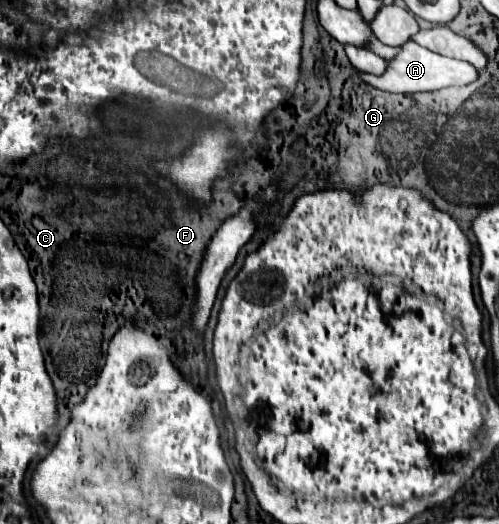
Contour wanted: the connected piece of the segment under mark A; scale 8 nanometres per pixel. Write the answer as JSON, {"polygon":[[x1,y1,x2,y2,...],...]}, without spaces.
{"polygon":[[409,40,409,44,403,44,399,56,395,56,387,64,389,64,389,68,387,68,385,76,361,74,361,78,375,88,381,88,381,90,387,90,387,92,405,92,405,94,435,92,435,90,441,90,441,88,447,88,447,86,467,86,467,84,471,84,479,78,479,72,473,64,429,52,429,50,421,48,419,44,415,44,413,40]]}

